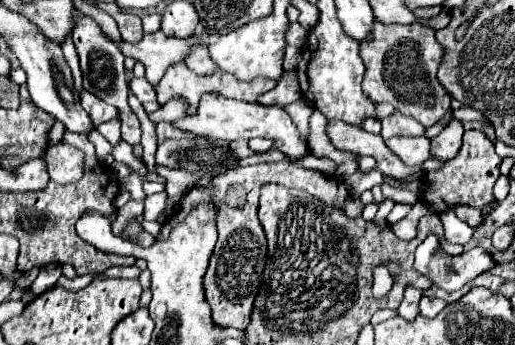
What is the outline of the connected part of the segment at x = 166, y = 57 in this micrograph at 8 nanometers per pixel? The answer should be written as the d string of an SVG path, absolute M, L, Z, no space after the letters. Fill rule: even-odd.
M156 31L152 35L144 35L142 43L122 45L122 53L126 57L134 57L136 61L142 61L146 67L146 79L152 85L158 85L166 69L174 63L182 63L196 47L206 47L196 39L196 35L188 39L178 37L166 37L162 31Z

